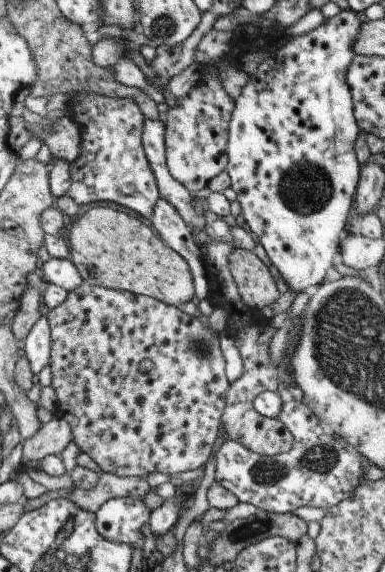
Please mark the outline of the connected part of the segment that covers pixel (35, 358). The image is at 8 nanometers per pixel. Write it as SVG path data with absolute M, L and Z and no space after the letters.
M42 316L22 344L34 373L40 373L46 365L50 365L52 346L51 322Z

